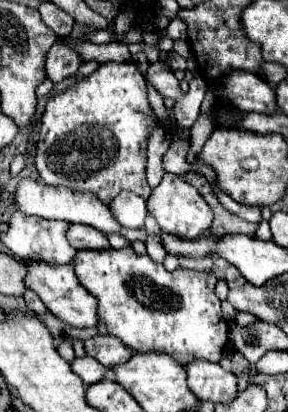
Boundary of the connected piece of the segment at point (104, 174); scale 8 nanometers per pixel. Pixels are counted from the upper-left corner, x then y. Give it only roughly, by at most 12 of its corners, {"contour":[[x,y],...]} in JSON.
{"contour":[[102,63],[48,99],[46,185],[148,199],[148,85]]}

